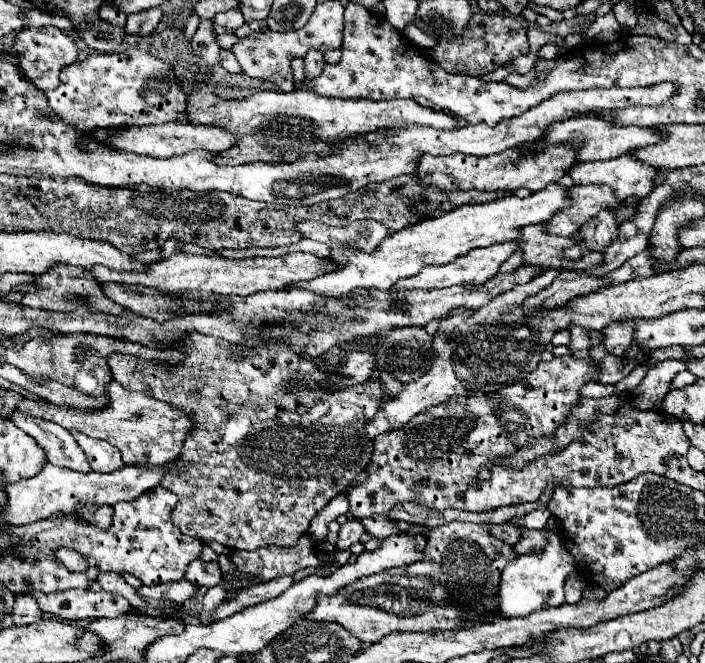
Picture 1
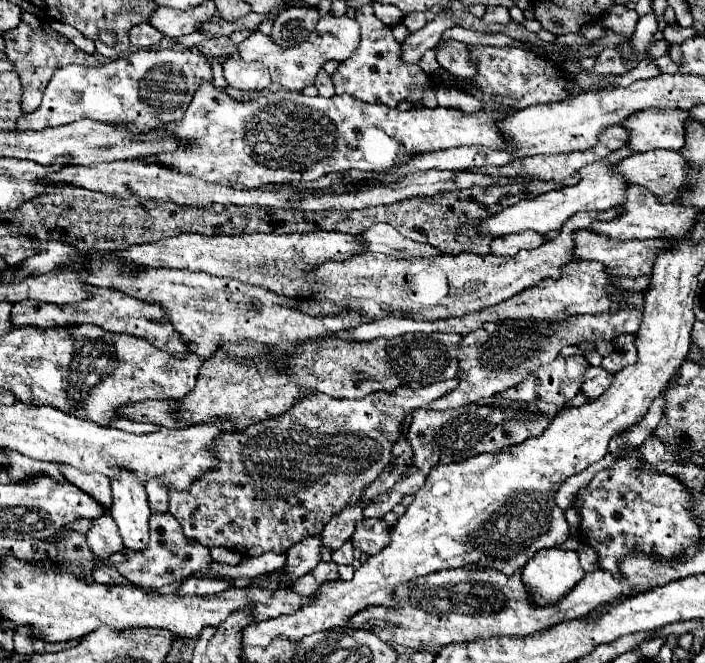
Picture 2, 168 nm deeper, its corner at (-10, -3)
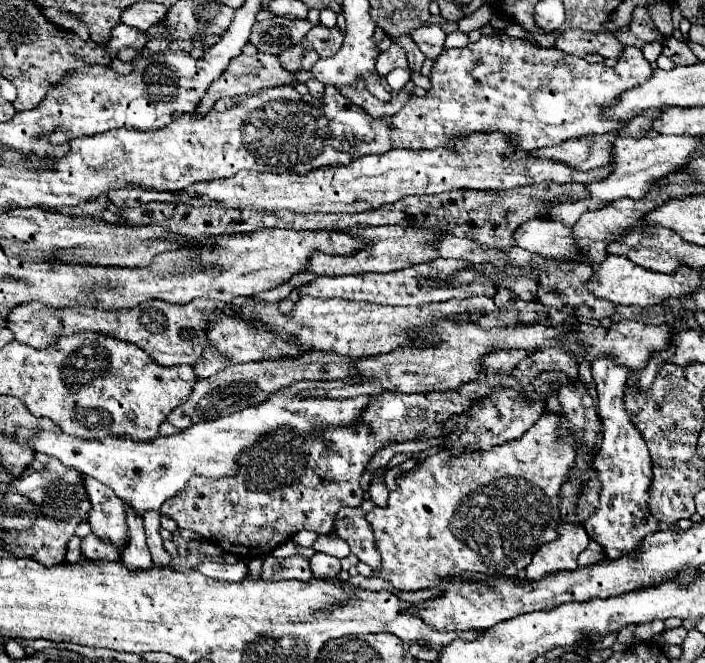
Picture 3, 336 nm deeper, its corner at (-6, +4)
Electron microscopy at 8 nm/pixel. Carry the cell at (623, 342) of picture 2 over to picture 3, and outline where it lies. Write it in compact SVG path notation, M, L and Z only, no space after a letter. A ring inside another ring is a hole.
M601 356L599 360L593 360L593 378L599 394L599 418L605 428L605 440L593 462L593 472L601 482L599 506L593 510L593 514L587 518L587 524L583 526L589 538L601 544L609 558L631 552L631 548L635 548L639 540L659 530L659 520L655 520L647 506L653 480L651 456L647 452L643 436L639 436L623 406L627 376L629 368L619 364L613 356Z

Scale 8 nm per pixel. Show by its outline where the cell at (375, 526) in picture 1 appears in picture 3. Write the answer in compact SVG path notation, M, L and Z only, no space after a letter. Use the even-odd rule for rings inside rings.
M341 508L335 516L335 532L349 542L351 554L369 564L373 570L379 568L381 560L375 548L373 530L361 508Z

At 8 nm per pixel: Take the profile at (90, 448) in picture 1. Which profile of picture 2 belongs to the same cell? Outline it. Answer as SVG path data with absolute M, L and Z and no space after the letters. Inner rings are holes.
M121 471L119 479L111 481L111 489L113 489L111 517L119 527L125 549L131 551L147 549L151 511L145 487L135 479L135 475L131 475L131 471Z

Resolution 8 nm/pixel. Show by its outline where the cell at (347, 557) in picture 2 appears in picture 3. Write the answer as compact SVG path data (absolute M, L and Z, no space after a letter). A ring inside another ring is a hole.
M315 552L311 558L311 570L315 578L333 578L341 572L341 560L325 552Z

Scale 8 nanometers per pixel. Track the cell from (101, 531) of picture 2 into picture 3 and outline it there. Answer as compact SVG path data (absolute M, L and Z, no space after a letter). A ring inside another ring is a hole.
M93 532L81 540L81 552L87 560L119 560L117 546L95 536Z

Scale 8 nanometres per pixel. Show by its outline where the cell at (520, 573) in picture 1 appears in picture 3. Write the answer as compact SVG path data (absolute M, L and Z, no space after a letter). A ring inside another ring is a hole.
M559 524L559 536L557 540L543 544L531 560L531 564L525 568L525 576L529 580L539 580L539 576L561 572L561 570L575 570L577 568L577 556L581 550L585 550L589 544L589 536L581 524Z

